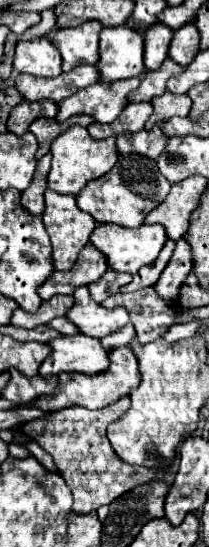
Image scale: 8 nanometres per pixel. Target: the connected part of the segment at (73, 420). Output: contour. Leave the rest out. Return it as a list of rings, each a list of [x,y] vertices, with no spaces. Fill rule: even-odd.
[[[123,399],[99,411],[67,407],[67,409],[51,413],[45,419],[29,421],[21,427],[29,439],[37,441],[55,459],[57,467],[61,469],[63,479],[69,483],[69,489],[73,491],[75,513],[89,513],[93,509],[99,509],[101,505],[109,505],[113,499],[135,489],[137,485],[163,479],[165,475],[163,471],[153,471],[147,467],[135,467],[135,465],[121,463],[121,459],[117,459],[115,451],[111,449],[111,443],[105,435],[105,427],[111,421],[119,419],[119,413],[123,413],[127,405],[129,405],[129,399]]]

